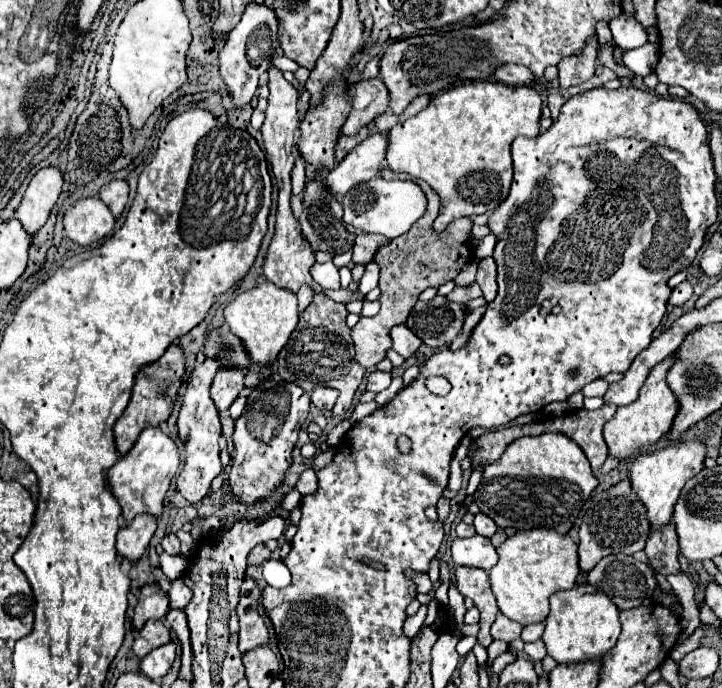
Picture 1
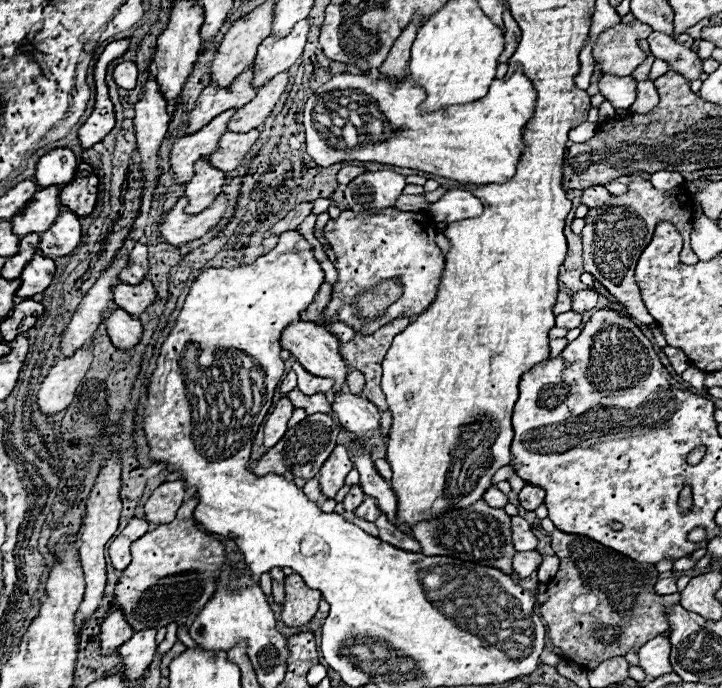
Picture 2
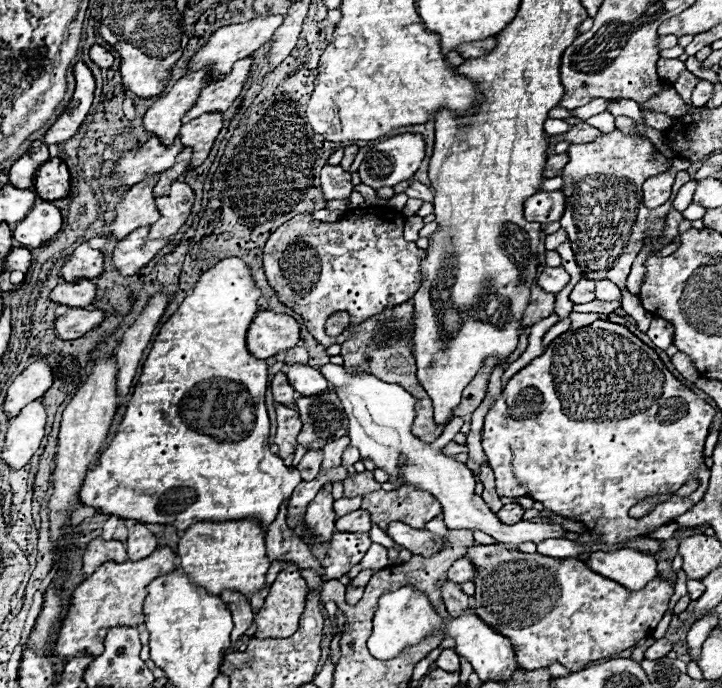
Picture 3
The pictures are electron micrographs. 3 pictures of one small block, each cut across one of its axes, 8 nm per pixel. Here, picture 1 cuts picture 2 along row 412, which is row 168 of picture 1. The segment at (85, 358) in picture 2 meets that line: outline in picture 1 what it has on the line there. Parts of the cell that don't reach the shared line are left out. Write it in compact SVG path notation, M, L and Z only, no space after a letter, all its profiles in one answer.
M48 166L34 174L16 210L16 218L30 236L34 236L46 224L48 214L56 204L60 192L62 192L62 174L58 168Z

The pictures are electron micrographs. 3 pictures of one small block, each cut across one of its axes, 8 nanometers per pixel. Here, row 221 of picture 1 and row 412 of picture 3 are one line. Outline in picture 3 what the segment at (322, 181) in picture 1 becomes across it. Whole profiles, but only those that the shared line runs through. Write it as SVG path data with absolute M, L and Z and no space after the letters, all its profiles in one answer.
M334 390L322 392L320 396L302 396L296 404L302 420L302 432L298 434L300 446L322 448L346 436L348 420L342 414L342 404Z

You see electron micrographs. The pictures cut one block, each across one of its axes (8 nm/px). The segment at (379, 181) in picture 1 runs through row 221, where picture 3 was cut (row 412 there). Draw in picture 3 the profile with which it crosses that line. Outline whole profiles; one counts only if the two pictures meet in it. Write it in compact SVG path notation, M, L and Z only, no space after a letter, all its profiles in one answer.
M324 364L320 372L326 380L336 388L342 404L344 414L348 418L348 438L350 446L360 450L362 460L372 460L376 468L382 468L390 474L390 482L402 478L402 486L420 488L424 492L432 492L436 500L444 508L444 520L450 530L482 530L496 538L498 542L512 544L516 547L524 542L542 542L548 538L560 538L564 528L558 524L546 522L516 522L504 524L500 522L490 508L484 504L480 496L476 496L476 482L472 470L464 462L458 462L454 456L442 454L442 448L453 440L464 424L462 417L454 417L445 427L445 431L435 442L422 442L418 436L412 434L412 422L416 418L416 400L410 392L400 388L398 384L388 384L378 380L368 372L348 372L344 366L338 364Z

